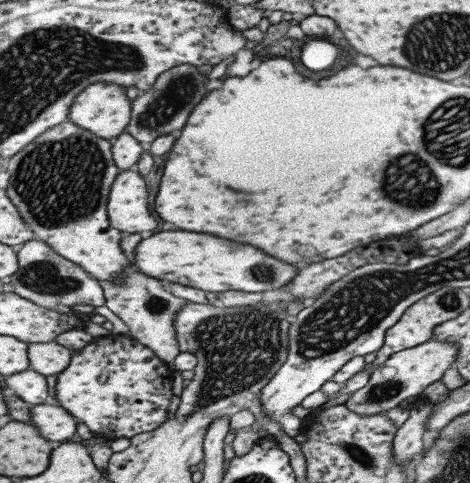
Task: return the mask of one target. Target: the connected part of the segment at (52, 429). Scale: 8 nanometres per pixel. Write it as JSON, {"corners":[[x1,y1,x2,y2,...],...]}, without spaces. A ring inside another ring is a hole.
{"corners":[[60,404,33,405,33,424,49,436,49,440,69,440,77,434,77,420,67,409]]}

